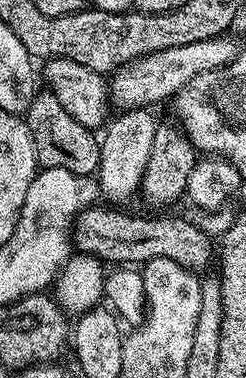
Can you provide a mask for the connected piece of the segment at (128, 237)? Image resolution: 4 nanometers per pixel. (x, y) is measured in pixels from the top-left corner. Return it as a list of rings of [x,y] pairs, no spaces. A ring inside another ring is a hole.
[[[91,205],[79,213],[72,236],[73,247],[79,253],[94,255],[110,266],[142,266],[147,260],[163,256],[172,258],[172,262],[195,274],[205,273],[205,268],[213,260],[215,263],[215,241],[201,223],[194,221],[193,224],[182,216],[154,216],[151,220],[145,220],[142,216],[133,216],[130,212],[112,212],[103,206]]]

